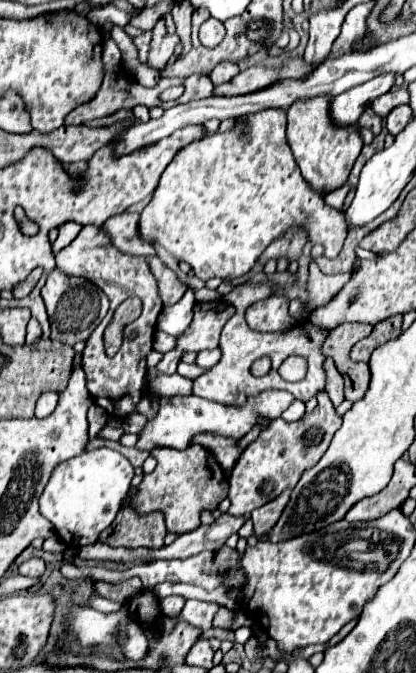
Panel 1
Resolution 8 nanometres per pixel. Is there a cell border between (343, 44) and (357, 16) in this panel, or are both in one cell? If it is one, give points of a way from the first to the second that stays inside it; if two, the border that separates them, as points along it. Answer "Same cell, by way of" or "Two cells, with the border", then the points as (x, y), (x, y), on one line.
Same cell, by way of (351, 30)

